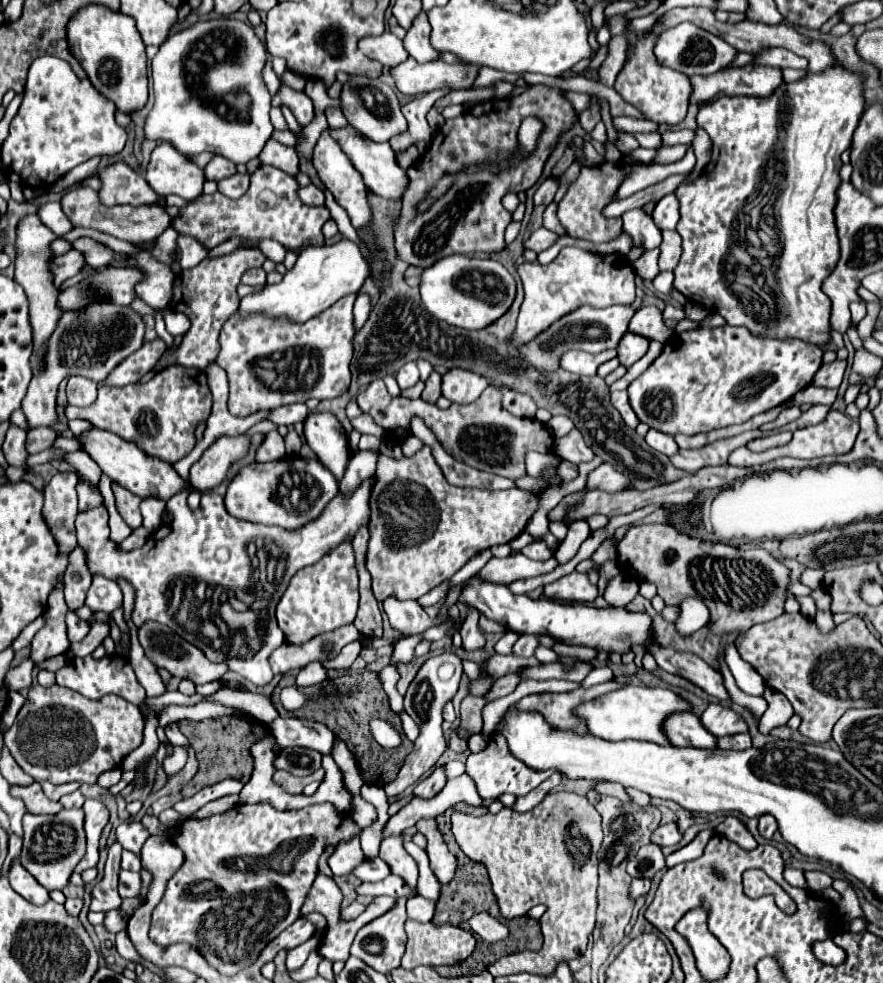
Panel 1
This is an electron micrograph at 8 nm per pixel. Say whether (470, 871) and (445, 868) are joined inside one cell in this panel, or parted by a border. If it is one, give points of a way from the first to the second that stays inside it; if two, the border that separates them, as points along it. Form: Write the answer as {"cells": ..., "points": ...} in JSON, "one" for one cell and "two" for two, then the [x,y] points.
{"cells":"two","points":[[436,819],[449,850],[455,855],[458,862],[455,877],[450,882],[447,882],[447,884],[442,885]]}

